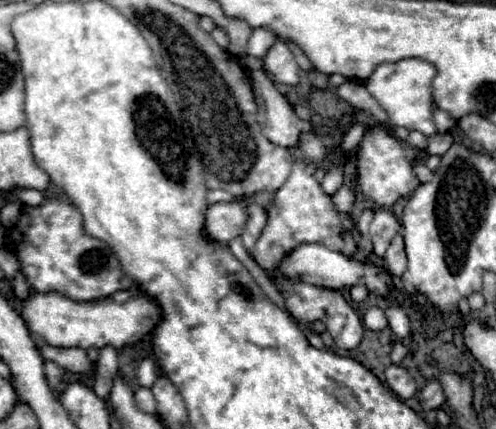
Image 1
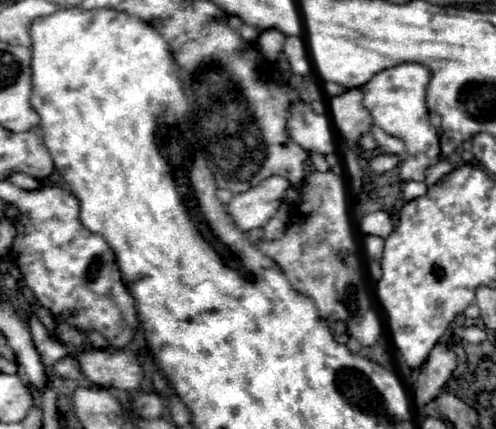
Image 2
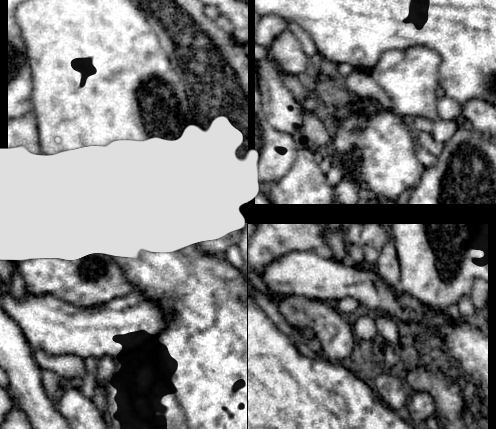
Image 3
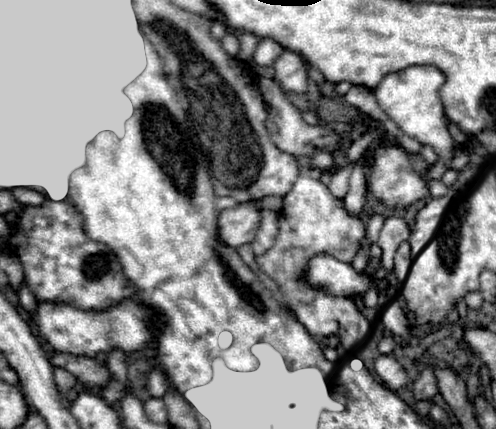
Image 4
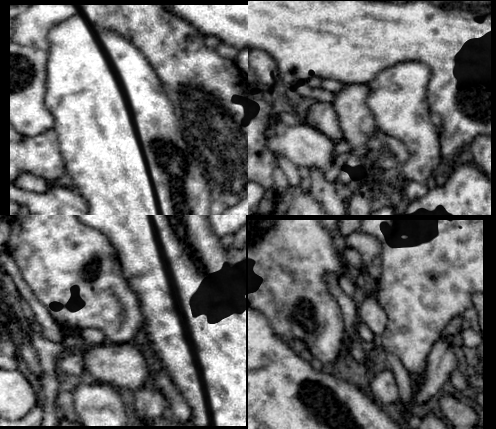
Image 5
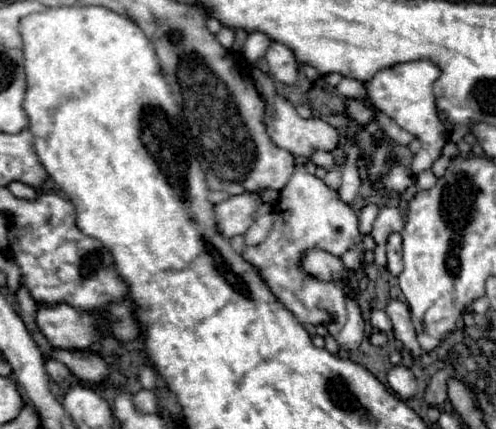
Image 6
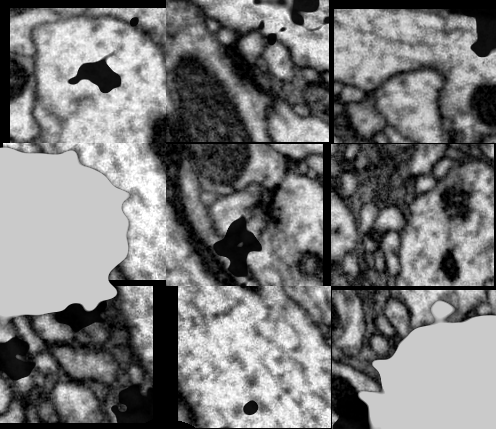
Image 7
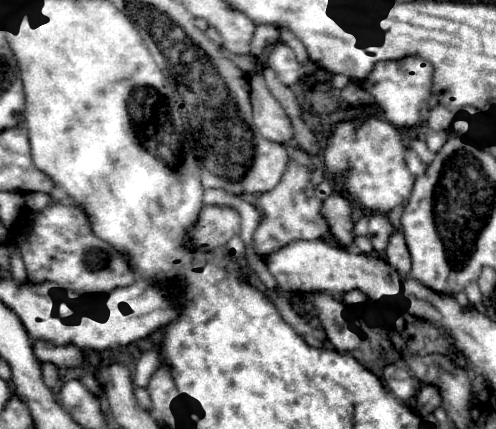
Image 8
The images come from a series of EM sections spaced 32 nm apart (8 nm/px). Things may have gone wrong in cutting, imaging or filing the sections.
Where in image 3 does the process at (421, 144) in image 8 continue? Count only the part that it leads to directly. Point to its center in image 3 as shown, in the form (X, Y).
(427, 140)

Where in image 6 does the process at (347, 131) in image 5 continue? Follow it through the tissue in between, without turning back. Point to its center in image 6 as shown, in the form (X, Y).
(362, 115)

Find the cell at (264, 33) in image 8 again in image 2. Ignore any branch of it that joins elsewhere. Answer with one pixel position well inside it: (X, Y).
(271, 41)

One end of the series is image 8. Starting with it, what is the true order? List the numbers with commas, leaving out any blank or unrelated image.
8, 3, 1, 4, 6, 7, 2, 5

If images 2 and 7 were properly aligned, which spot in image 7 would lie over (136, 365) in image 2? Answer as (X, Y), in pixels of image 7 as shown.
(116, 361)

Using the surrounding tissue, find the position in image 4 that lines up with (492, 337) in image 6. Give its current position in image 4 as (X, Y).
(487, 332)

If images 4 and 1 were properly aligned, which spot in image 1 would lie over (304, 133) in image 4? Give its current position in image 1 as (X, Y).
(298, 127)

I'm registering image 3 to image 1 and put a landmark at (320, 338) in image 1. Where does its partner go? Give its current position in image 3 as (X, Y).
(311, 347)

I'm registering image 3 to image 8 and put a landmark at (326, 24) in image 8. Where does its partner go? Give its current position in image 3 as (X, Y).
(333, 13)

